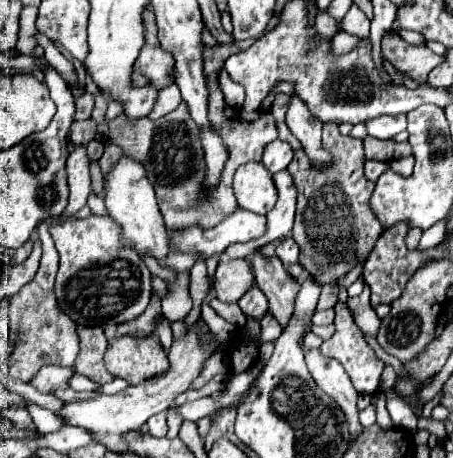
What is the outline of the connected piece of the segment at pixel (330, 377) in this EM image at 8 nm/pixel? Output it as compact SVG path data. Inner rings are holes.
M303 347L303 355L305 355L305 363L307 363L311 377L325 393L329 393L341 405L341 409L349 421L351 437L357 437L363 427L359 425L357 391L353 389L349 375L335 359L321 355L319 349L305 349Z

